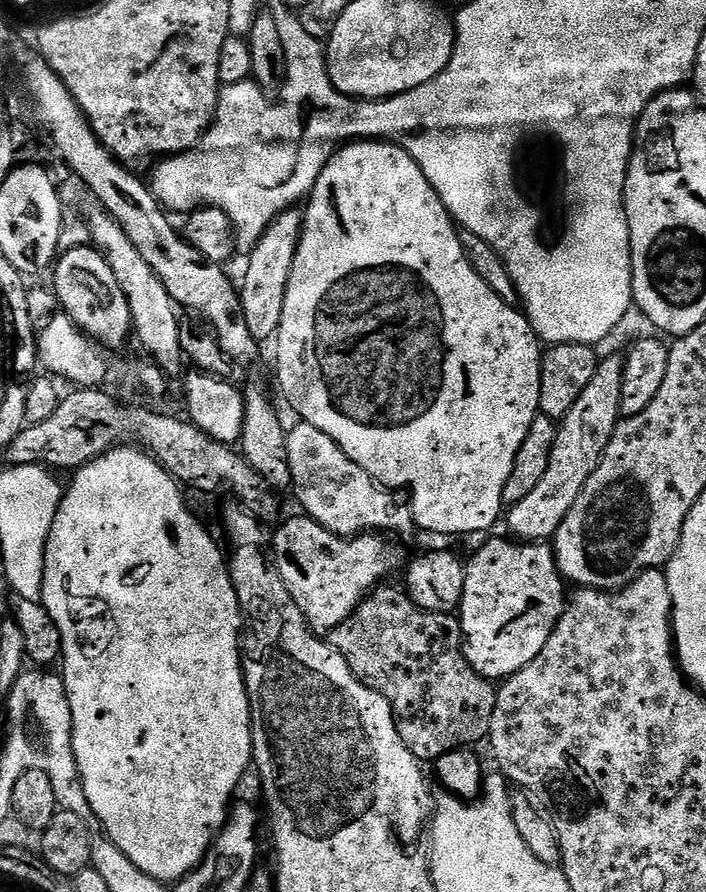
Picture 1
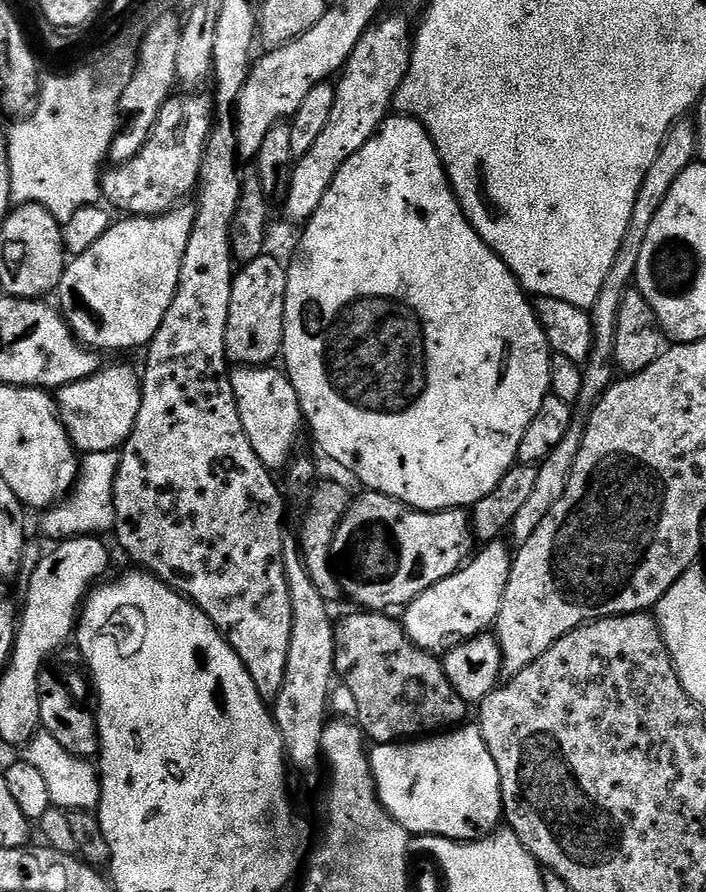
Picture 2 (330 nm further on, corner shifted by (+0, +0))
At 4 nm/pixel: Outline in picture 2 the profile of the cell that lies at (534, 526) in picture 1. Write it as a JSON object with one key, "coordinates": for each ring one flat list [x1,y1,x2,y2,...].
{"coordinates":[[498,539,483,545,479,549,481,552,476,557,473,555,458,571,442,578,434,586,430,586,430,590,418,594,418,598,408,603,402,612,402,623,404,633,413,644,417,644,423,652,446,654,451,648,457,648,475,636,485,635,495,625,502,606,502,594,506,594,506,582,510,578,514,555,513,549,504,543,503,539]]}

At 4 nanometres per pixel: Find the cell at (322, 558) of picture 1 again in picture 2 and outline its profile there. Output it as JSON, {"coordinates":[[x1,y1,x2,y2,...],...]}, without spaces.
{"coordinates":[[361,491,361,496,357,495,352,503,348,506,347,514,342,518,342,522,336,531,336,540,332,544,332,550,335,559,338,561,338,575,340,578,340,586,345,597,350,599,364,610,397,610,403,609,414,598,418,598,418,594,422,594,426,590,430,590,430,586,434,586,442,578,446,578,450,574,454,574,465,563,468,552,468,540,470,541,470,516,465,509,448,508,444,512,417,512,416,509,408,507,407,504,383,496,381,492]]}

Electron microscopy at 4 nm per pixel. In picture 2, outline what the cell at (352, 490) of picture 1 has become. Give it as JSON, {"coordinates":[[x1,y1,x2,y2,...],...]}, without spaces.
{"coordinates":[[276,366,259,368,237,367,231,373,232,389,238,402,238,414,242,418,242,426,246,430,246,438,250,438,250,446,254,446,254,454,270,470,283,469,293,459,292,451,296,448,296,439,302,432,302,413,298,394,288,380,287,371]]}

